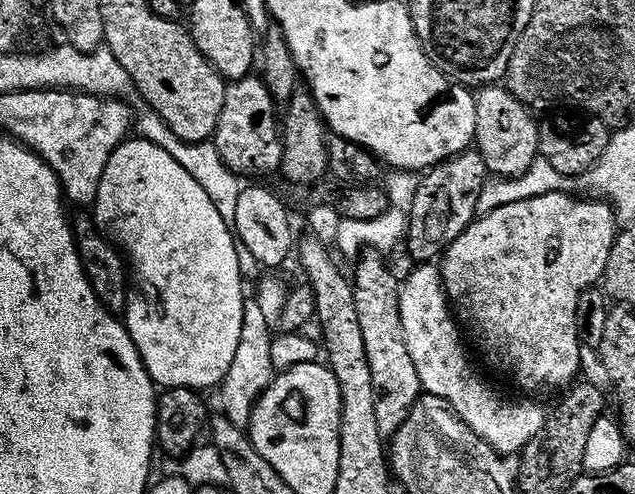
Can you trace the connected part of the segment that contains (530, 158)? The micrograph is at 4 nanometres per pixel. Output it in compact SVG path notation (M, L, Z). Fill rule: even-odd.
M489 85L484 88L485 92L480 92L475 143L478 148L481 146L484 166L494 176L509 177L514 173L530 171L533 164L542 158L543 135L541 139L541 127L537 124L536 117L529 112L530 104L512 90L509 92L501 86L505 85Z

